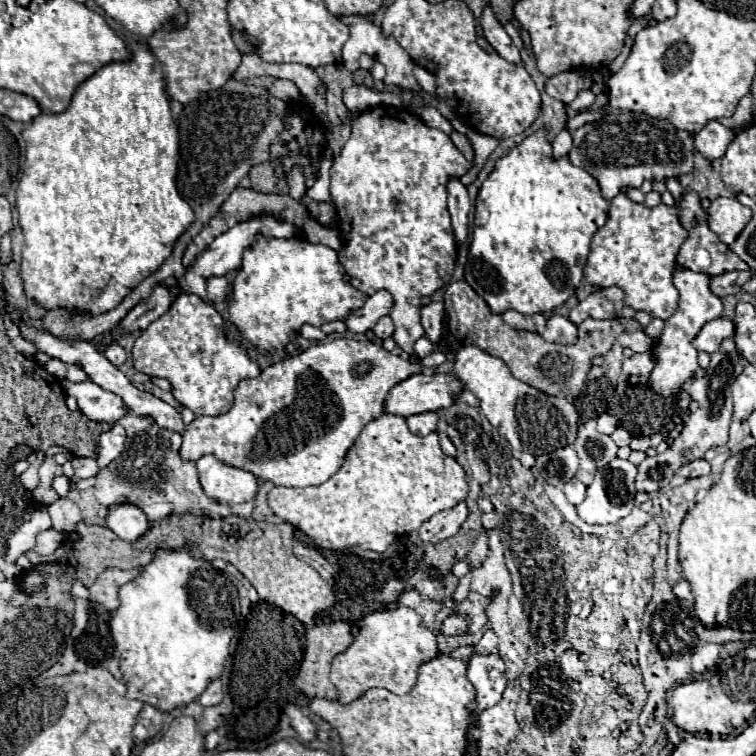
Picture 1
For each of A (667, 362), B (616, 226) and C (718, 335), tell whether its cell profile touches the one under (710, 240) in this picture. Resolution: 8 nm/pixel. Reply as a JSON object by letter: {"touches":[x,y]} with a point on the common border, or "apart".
{"A":{"touches":[694,271]},"B":{"touches":[686,232]},"C":"apart"}

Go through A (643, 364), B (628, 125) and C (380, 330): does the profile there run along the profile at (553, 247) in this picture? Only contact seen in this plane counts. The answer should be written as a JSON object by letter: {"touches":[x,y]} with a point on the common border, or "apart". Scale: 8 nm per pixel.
{"A":"apart","B":{"touches":[591,175]},"C":"apart"}

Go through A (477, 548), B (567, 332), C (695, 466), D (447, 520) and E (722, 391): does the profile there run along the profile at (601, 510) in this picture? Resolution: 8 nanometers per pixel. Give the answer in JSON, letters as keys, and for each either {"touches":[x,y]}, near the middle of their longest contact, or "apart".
{"A":"apart","B":"apart","C":"apart","D":"apart","E":{"touches":[634,480]}}

